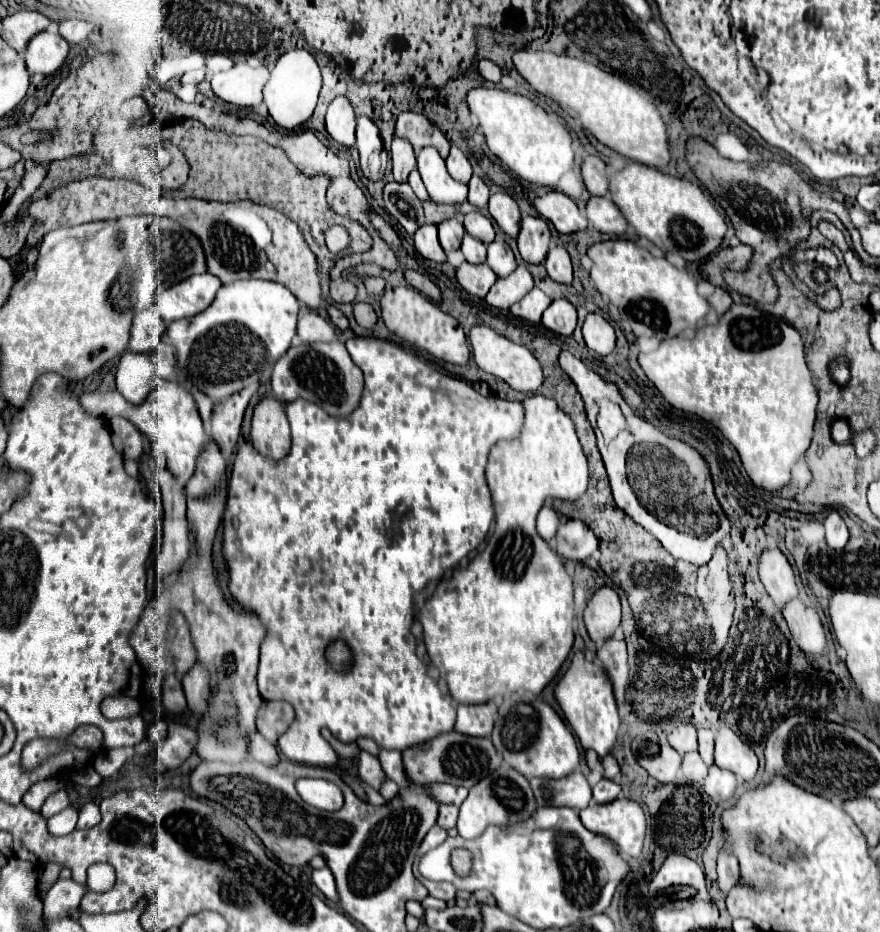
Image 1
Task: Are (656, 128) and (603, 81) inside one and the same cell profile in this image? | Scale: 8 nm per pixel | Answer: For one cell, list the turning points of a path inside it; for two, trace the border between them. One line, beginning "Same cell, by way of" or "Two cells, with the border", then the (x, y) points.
Same cell, by way of (628, 108)

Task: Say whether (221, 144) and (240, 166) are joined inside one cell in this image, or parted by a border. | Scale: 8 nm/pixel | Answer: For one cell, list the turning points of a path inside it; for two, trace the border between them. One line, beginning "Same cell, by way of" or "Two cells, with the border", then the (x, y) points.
Same cell, by way of (230, 155)

